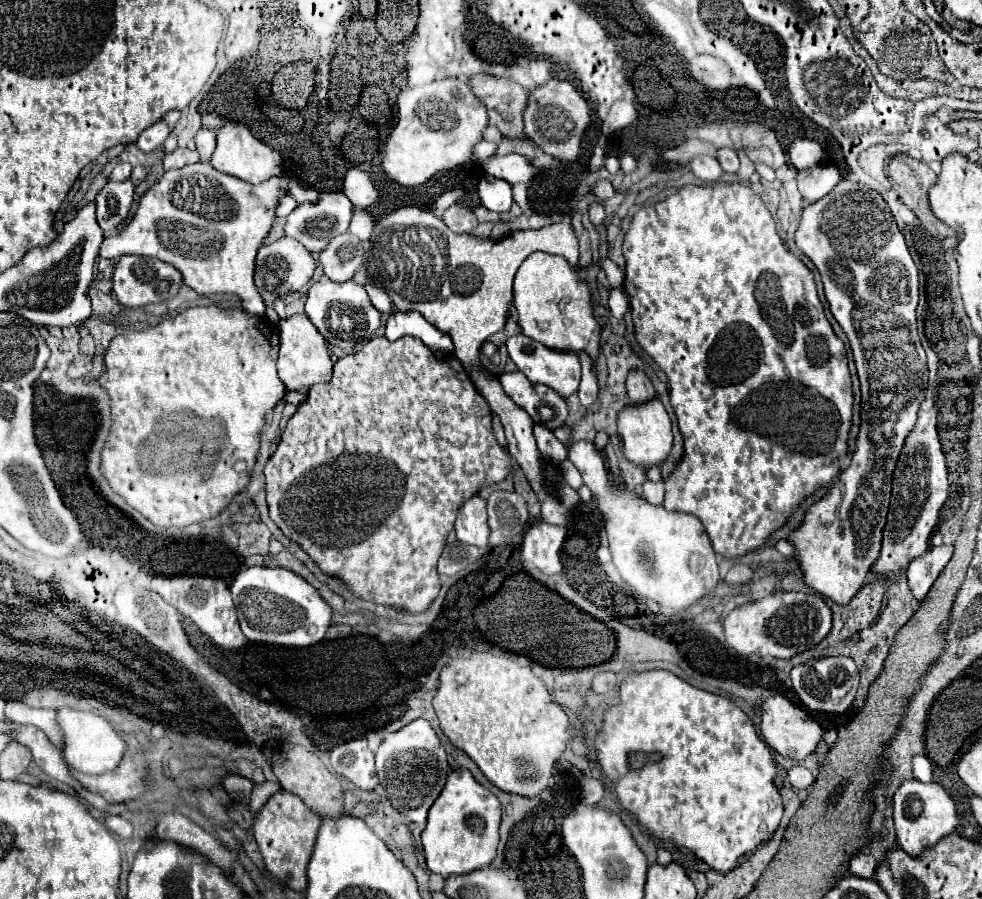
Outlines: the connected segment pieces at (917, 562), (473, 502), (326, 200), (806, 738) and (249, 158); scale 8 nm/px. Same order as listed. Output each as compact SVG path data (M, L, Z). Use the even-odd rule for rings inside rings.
M941 544L935 548L929 548L923 556L915 558L907 568L907 580L913 596L917 600L923 600L941 570L947 566L947 562L953 556L953 544Z
M471 496L461 504L455 520L455 534L457 540L463 544L473 544L479 548L487 546L489 526L487 526L487 512L483 498Z
M321 192L317 202L301 202L289 216L285 222L285 236L301 242L309 252L319 254L325 250L327 242L337 236L347 232L349 222L353 216L353 204L349 202L349 198L343 192Z
M773 694L767 700L763 700L763 704L761 704L761 734L767 742L767 746L773 748L775 752L779 752L781 756L801 760L807 754L815 752L815 746L821 740L823 728L813 718L809 718L807 712L803 712L799 706L789 702L785 696Z
M225 120L217 130L217 148L211 156L211 166L223 174L231 174L235 178L241 178L245 182L251 182L251 184L261 184L265 180L269 180L271 176L277 176L281 174L281 156L269 148L267 144L263 144L261 140L257 140L251 130L245 126L245 124L239 124L239 122L229 122Z

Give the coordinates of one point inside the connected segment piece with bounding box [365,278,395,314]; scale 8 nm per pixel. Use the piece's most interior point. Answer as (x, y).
(378, 299)

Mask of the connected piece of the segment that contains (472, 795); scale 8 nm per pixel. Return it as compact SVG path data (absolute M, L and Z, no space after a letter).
M453 768L447 776L443 792L429 808L427 826L421 834L427 868L443 878L451 874L463 874L477 868L485 868L495 858L499 842L501 806L495 794L483 788L469 770Z

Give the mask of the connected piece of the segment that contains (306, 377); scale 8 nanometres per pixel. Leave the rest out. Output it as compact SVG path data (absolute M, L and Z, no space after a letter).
M295 314L287 320L279 320L279 336L281 336L281 350L279 350L277 370L287 390L301 390L331 380L333 362L329 358L327 344L305 314Z

